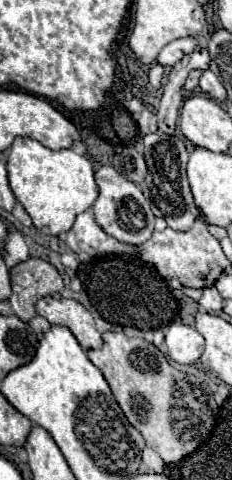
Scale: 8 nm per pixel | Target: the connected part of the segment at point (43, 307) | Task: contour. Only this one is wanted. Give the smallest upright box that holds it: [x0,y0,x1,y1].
[36,297,104,349]

